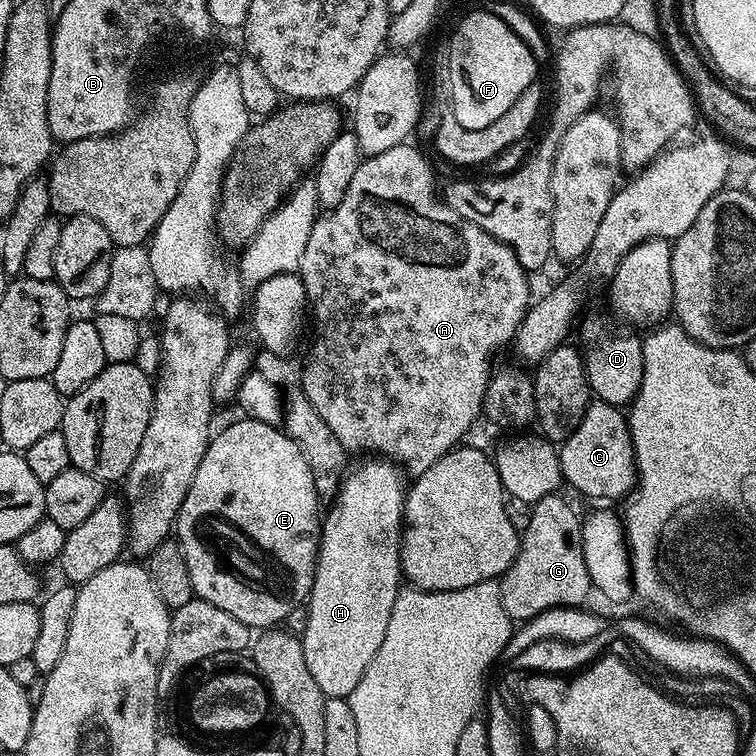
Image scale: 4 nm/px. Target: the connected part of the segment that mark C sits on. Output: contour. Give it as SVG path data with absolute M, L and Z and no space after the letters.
M604 400L589 404L582 422L570 438L563 440L558 451L567 487L577 488L584 496L623 501L638 483L636 451L628 429L628 417L615 404L607 404Z

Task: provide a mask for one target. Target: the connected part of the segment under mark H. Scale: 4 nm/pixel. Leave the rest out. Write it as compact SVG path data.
M387 458L361 460L364 461L353 472L351 469L345 475L340 491L331 501L332 509L329 512L327 509L323 517L316 574L312 592L306 601L308 621L302 634L306 667L310 669L314 682L318 682L318 690L322 690L326 698L347 698L354 686L362 682L366 666L370 666L374 654L378 654L378 646L382 646L382 638L386 638L390 610L394 610L394 598L398 598L402 587L400 544L404 541L405 473Z

